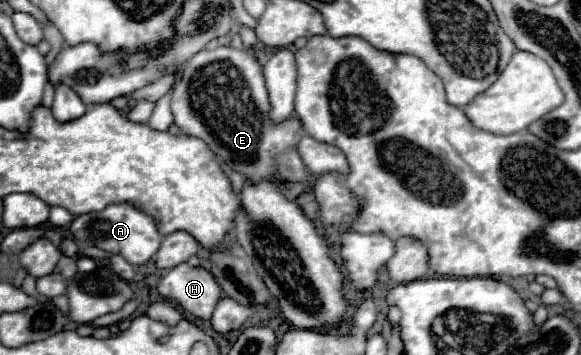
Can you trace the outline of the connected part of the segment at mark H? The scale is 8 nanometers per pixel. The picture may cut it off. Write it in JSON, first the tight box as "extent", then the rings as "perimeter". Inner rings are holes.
{"extent":[158,263,222,321],"perimeter":[[[180,263],[168,271],[158,283],[158,293],[164,299],[176,301],[184,311],[208,321],[216,303],[222,299],[222,289],[214,275],[204,267],[190,267]]]}

